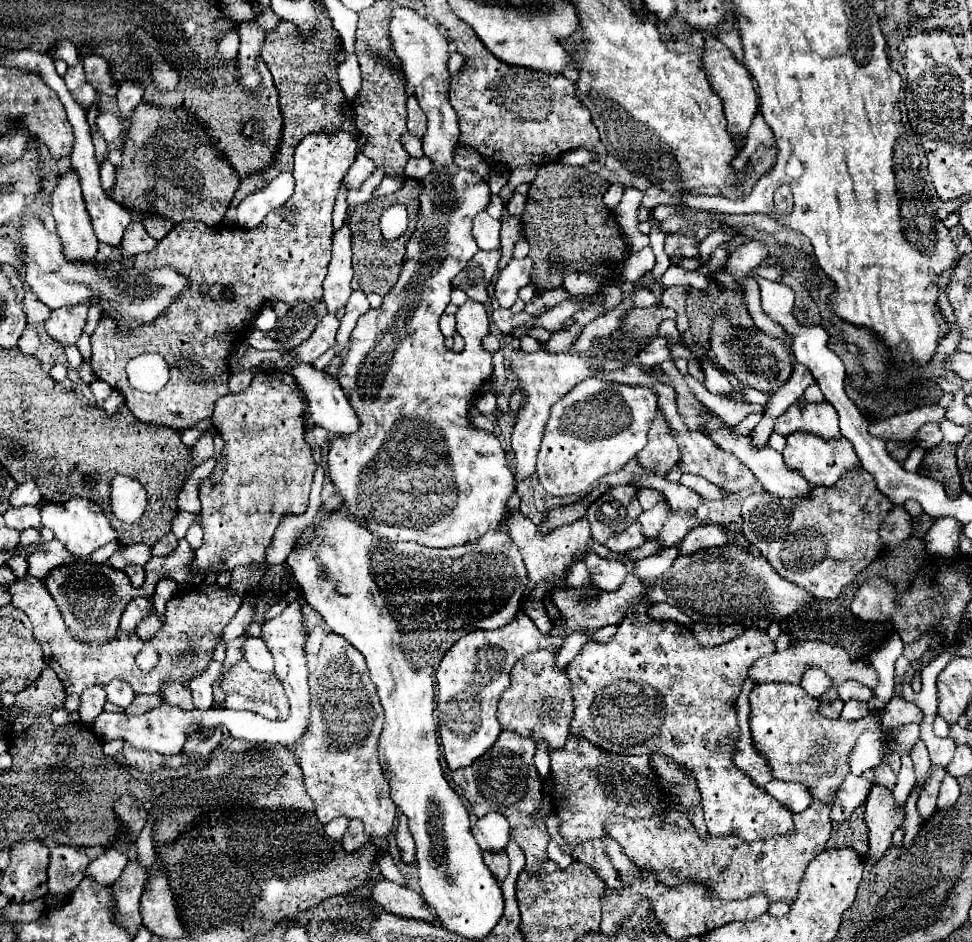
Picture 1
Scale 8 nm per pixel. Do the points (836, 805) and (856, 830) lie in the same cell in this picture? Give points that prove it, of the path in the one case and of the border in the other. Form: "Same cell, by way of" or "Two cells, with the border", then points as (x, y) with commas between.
Two cells, with the border (832, 824), (843, 823), (845, 822), (845, 820), (848, 820), (851, 817), (851, 814), (853, 814)

